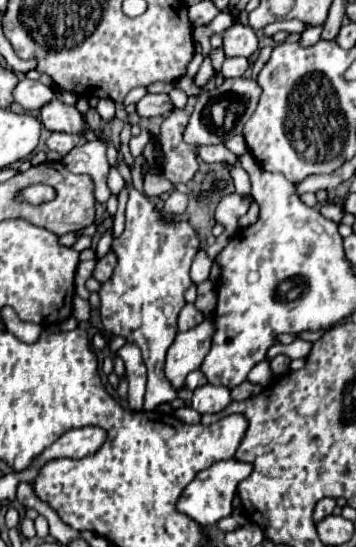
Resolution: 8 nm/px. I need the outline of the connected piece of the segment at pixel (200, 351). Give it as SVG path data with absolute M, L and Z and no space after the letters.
M210 317L204 319L198 327L178 331L166 355L166 377L176 389L184 385L184 379L190 371L200 369L210 349L212 335L214 335L214 321Z

